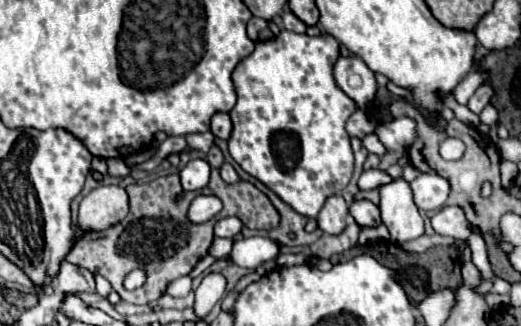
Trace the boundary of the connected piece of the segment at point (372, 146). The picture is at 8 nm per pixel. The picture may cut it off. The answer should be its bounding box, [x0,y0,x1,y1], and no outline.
[363,133,385,157]

